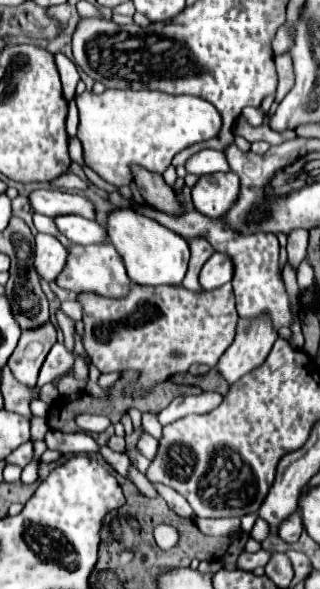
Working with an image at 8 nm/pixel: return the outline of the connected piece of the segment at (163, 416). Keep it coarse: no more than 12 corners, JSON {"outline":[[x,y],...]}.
{"outline":[[220,393],[176,397],[158,421],[168,425],[192,413],[210,413],[222,403]]}

